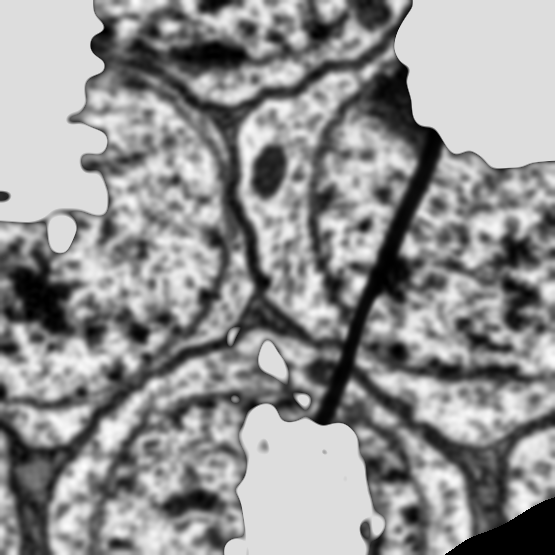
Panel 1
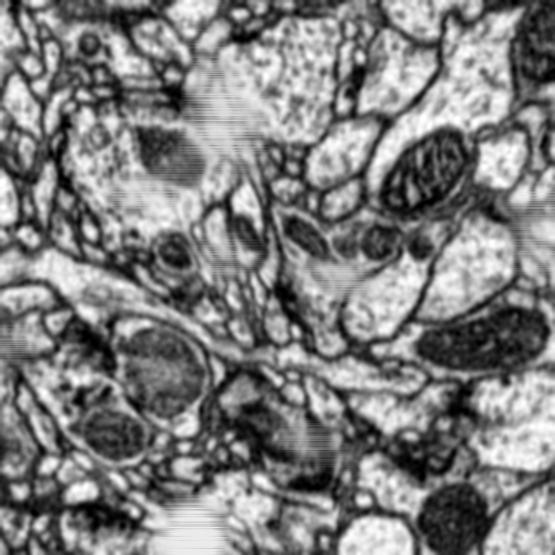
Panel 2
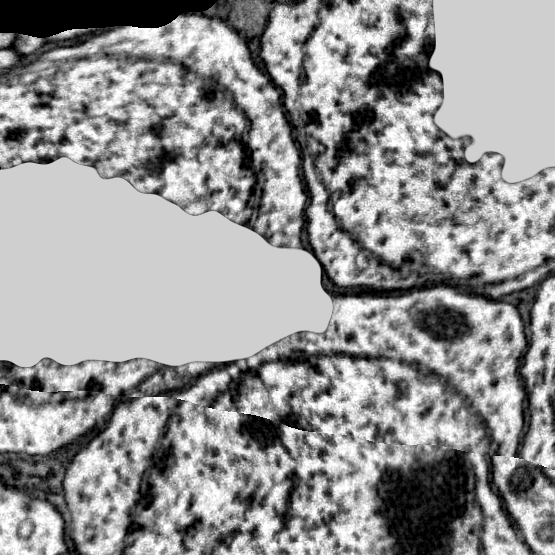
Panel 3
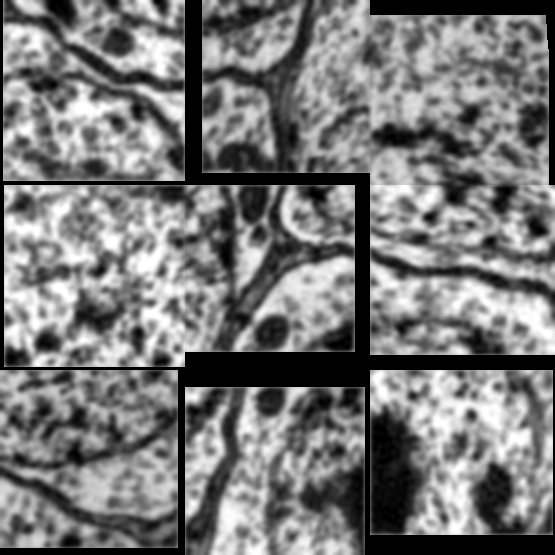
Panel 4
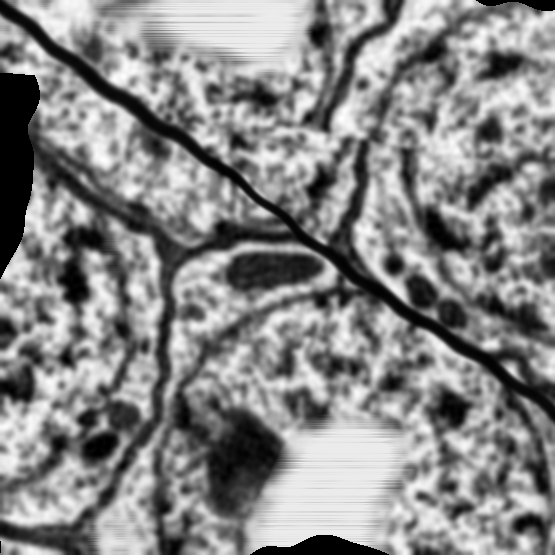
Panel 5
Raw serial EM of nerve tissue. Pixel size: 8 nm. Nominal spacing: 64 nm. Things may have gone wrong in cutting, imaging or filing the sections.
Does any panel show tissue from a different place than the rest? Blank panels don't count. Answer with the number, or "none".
2

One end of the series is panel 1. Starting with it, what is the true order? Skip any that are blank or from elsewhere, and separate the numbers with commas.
1, 3, 5, 4

